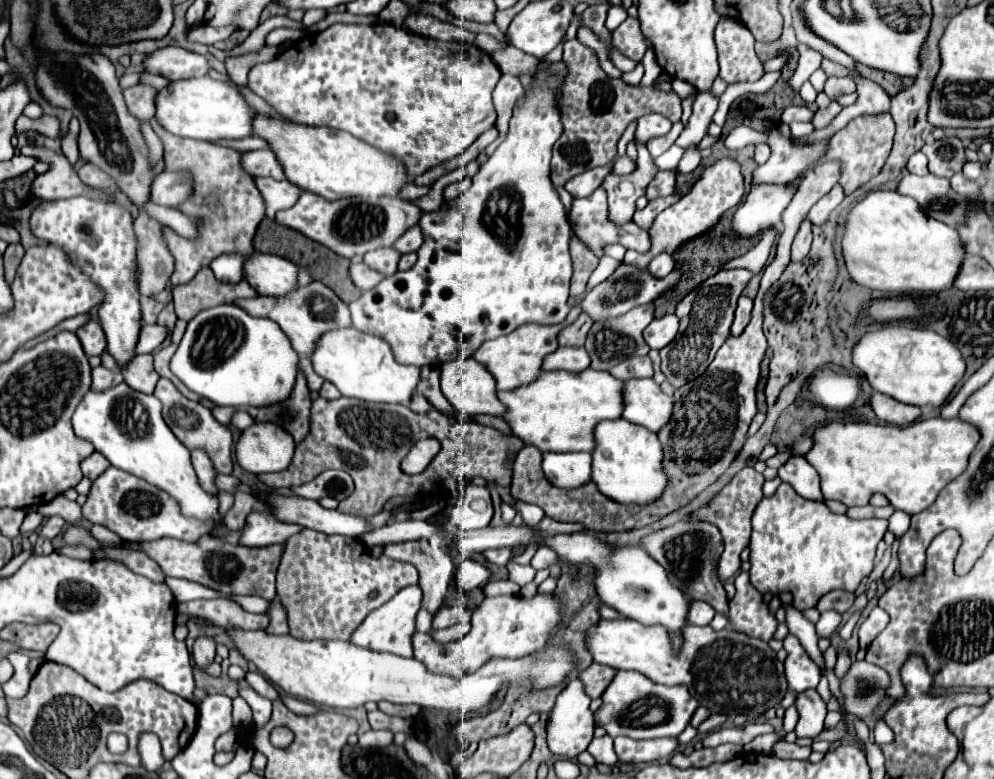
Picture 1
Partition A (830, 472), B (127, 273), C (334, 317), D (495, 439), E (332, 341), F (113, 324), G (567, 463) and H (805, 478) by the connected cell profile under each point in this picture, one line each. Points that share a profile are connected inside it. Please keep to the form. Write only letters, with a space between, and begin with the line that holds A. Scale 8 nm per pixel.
A
B F
C
D
E
G
H

